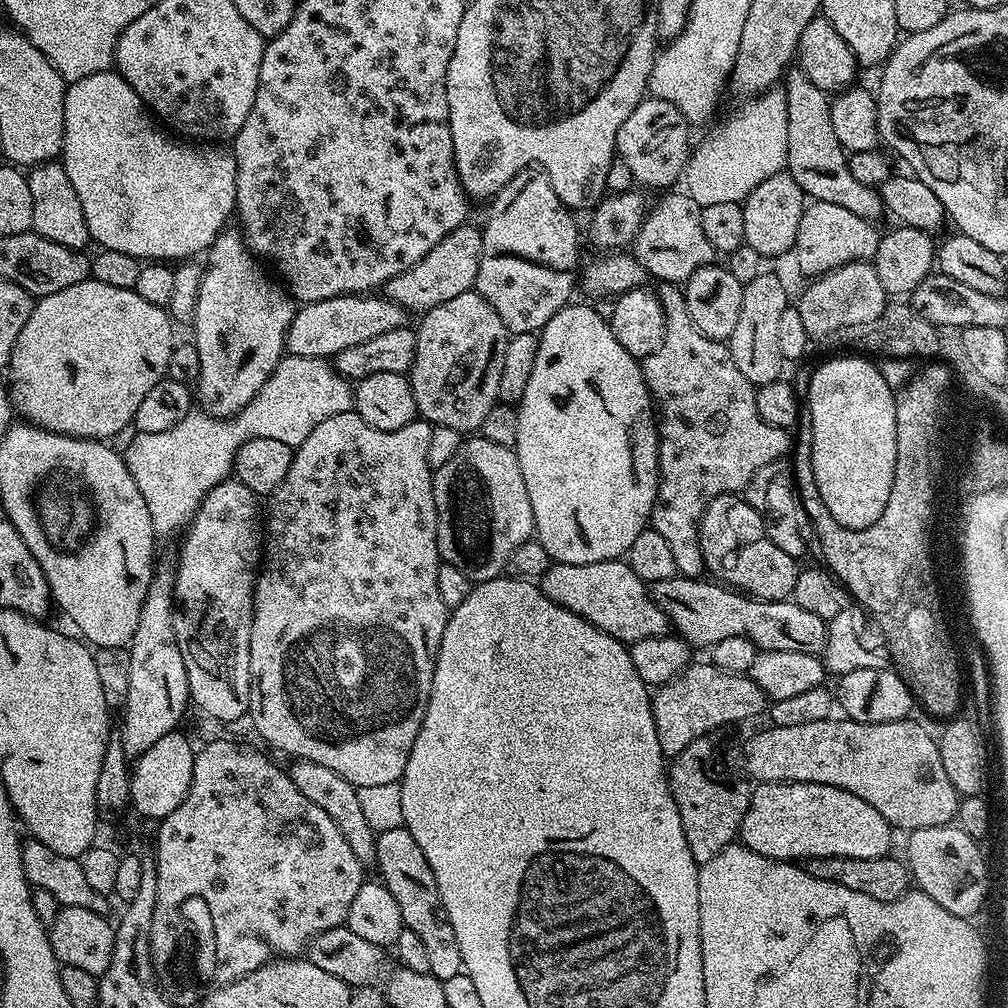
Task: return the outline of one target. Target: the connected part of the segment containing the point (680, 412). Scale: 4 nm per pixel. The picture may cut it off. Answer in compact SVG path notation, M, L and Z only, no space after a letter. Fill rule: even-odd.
M664 284L661 289L658 295L664 302L666 334L662 338L662 346L642 360L644 381L658 409L660 437L660 488L656 492L650 526L666 538L674 554L677 573L696 578L705 571L699 523L706 506L710 506L710 502L719 496L739 493L750 478L766 466L766 462L785 459L794 440L789 429L775 428L762 422L756 405L757 385L751 384L746 374L734 366L727 343L706 338L692 325L683 291L675 284Z

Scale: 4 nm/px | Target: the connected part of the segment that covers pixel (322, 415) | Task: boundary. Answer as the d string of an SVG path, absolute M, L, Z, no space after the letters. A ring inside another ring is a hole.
M290 356L276 367L276 373L262 386L260 393L248 403L242 411L226 420L215 420L203 410L193 410L178 426L170 430L162 430L162 434L146 434L137 432L135 423L122 426L118 434L111 438L111 445L121 453L146 501L150 513L153 532L164 538L189 525L200 508L201 502L214 486L229 479L236 463L236 451L252 436L258 438L278 438L278 442L286 442L295 450L306 438L310 438L310 430L318 426L318 422L326 422L326 418L334 418L334 414L351 412L354 408L354 388L345 380L327 359L319 356Z

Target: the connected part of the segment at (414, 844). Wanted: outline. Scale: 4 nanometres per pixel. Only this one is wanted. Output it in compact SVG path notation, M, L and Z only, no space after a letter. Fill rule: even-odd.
M403 826L379 833L376 837L374 868L380 871L379 879L390 890L390 894L394 894L394 902L398 902L398 910L402 910L404 926L414 930L414 934L418 934L418 939L426 946L431 975L441 982L461 975L464 963L458 950L458 938L454 938L454 926L450 926L448 915L440 904L434 874L414 834L410 834Z

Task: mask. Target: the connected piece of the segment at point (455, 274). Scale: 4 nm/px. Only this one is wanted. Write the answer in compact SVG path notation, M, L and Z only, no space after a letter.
M472 222L458 225L449 236L442 238L442 242L438 242L438 246L434 246L434 250L430 250L430 254L426 254L426 258L388 281L387 299L396 301L406 310L427 310L442 302L450 302L450 298L458 298L458 294L473 291L483 241L481 229L477 225L476 228Z

